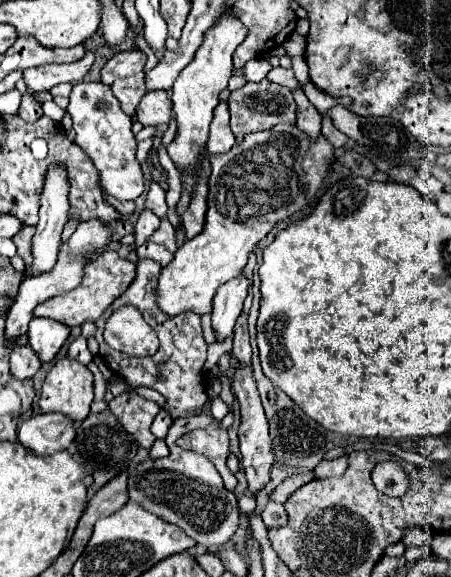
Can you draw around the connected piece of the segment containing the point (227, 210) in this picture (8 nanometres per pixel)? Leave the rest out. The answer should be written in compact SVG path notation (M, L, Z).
M278 124L268 132L252 132L226 156L210 156L212 174L208 182L208 212L204 230L178 246L174 260L160 270L156 306L168 314L210 314L212 298L224 282L242 274L248 254L268 232L294 212L304 210L328 176L334 148L324 136L310 142L296 132L296 124Z

